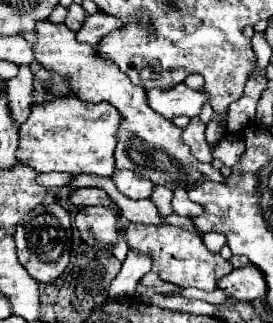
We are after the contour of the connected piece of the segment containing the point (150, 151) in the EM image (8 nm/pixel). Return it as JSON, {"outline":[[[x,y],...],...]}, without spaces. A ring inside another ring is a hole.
{"outline":[[[43,19],[35,25],[37,41],[33,43],[35,61],[43,65],[47,71],[57,71],[67,75],[75,95],[87,103],[111,103],[121,115],[123,123],[117,133],[117,149],[115,149],[115,167],[129,169],[155,185],[165,185],[167,189],[175,189],[175,185],[197,185],[199,181],[219,181],[225,183],[225,177],[211,165],[197,161],[189,147],[181,141],[181,129],[175,127],[169,119],[153,113],[149,105],[145,105],[145,89],[133,85],[125,73],[121,73],[113,63],[101,59],[95,53],[93,45],[79,43],[75,33],[67,29],[63,23],[51,23]]]}

